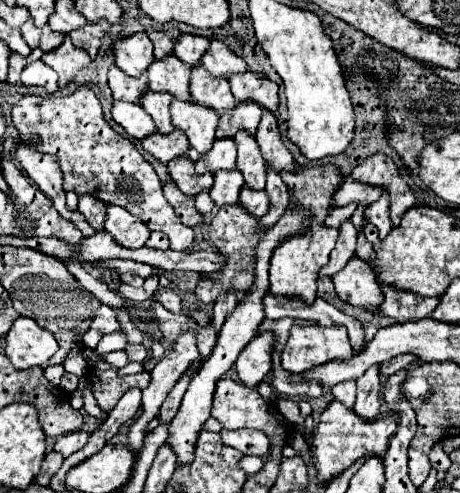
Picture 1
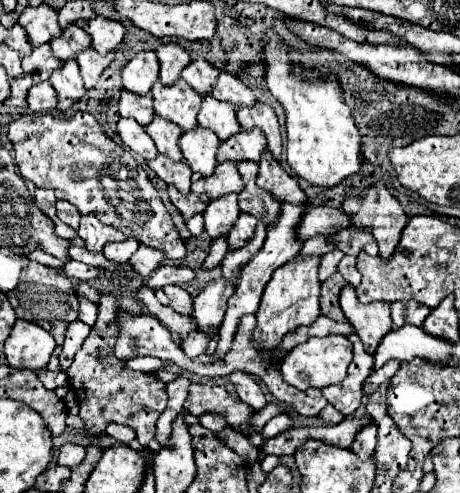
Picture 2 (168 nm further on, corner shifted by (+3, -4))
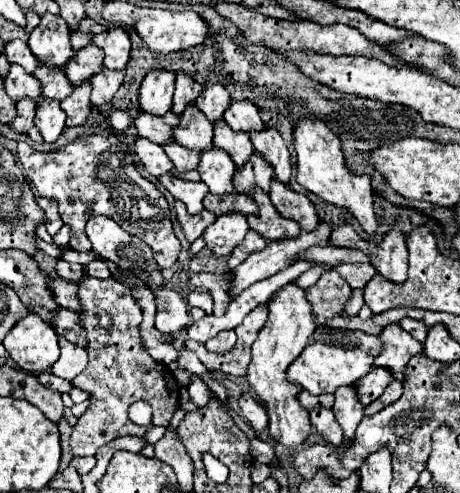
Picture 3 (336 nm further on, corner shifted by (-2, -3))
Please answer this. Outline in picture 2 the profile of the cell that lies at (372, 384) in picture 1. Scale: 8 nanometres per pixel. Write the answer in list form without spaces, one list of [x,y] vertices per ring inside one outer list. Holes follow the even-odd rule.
[[[367,424],[367,426],[359,428],[355,434],[355,440],[353,440],[353,446],[351,446],[351,448],[355,448],[355,454],[363,456],[363,460],[369,458],[375,450],[375,444],[377,444],[375,436],[377,436],[375,424]]]

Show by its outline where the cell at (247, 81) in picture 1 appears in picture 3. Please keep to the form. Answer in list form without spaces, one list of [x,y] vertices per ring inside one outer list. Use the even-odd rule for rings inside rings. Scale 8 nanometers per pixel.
[[[266,127],[264,131],[252,131],[250,141],[252,141],[254,149],[272,165],[274,177],[280,183],[288,185],[290,173],[292,173],[292,165],[290,165],[290,153],[288,153],[280,133],[276,129]]]

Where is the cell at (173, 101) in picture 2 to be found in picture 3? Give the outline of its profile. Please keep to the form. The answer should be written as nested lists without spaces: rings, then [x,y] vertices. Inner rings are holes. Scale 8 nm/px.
[[[190,105],[182,115],[180,115],[180,125],[174,129],[176,141],[190,149],[190,151],[208,151],[212,149],[212,123],[200,115],[196,105]]]

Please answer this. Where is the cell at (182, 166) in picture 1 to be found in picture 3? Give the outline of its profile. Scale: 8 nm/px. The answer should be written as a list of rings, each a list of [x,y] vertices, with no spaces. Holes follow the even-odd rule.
[[[176,203],[176,219],[182,225],[186,239],[194,243],[204,233],[204,229],[216,221],[216,215],[206,209],[200,211],[200,215],[188,215],[188,209],[182,203]]]

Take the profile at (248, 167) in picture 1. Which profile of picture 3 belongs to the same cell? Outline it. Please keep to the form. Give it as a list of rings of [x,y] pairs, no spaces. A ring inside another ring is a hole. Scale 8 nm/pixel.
[[[256,191],[256,195],[252,195],[260,215],[248,215],[248,225],[250,229],[254,229],[256,233],[260,233],[260,237],[264,237],[264,241],[280,241],[280,239],[294,239],[300,235],[300,227],[296,227],[296,223],[292,223],[290,219],[284,219],[276,207],[272,207],[268,195],[264,195],[262,191]]]

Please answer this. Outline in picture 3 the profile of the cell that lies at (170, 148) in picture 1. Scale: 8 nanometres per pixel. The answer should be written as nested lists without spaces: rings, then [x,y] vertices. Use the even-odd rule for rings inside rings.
[[[170,173],[160,177],[160,183],[164,189],[168,189],[172,193],[172,197],[176,201],[182,201],[188,209],[190,215],[200,213],[202,207],[202,199],[208,193],[208,187],[200,181],[200,183],[192,183],[192,181],[182,181],[182,179],[174,179]]]

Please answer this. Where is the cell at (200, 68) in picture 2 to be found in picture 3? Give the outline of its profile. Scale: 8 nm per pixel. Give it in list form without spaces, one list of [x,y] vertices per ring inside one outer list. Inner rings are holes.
[[[220,85],[206,87],[200,95],[200,99],[196,99],[196,107],[200,107],[200,111],[206,115],[206,119],[210,123],[222,121],[228,105],[230,105],[228,91],[224,91],[224,87],[220,87]]]

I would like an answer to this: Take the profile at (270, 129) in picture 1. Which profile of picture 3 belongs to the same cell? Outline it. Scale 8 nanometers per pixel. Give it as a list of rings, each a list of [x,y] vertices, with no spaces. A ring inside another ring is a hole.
[[[276,179],[272,181],[270,201],[282,217],[296,221],[302,231],[314,231],[316,225],[320,223],[310,199],[306,195],[296,193],[292,187],[288,187]]]

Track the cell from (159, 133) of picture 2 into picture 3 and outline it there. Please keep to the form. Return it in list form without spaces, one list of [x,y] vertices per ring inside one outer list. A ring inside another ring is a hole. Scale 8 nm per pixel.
[[[176,141],[164,145],[164,151],[166,151],[166,155],[170,157],[170,161],[174,163],[174,169],[176,169],[176,171],[186,173],[186,171],[198,169],[200,155],[196,155],[196,151],[188,151],[186,147],[180,147]]]

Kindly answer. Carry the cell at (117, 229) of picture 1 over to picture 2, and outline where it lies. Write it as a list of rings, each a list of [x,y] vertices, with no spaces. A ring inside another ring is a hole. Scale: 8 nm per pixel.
[[[127,238],[123,242],[109,242],[103,248],[103,254],[113,262],[129,262],[129,258],[135,254],[137,248],[139,248],[139,242],[135,238]]]

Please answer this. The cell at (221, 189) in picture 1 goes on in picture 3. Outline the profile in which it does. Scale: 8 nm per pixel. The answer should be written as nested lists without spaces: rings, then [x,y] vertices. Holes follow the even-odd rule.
[[[232,213],[216,219],[216,223],[204,231],[204,241],[214,255],[228,257],[234,251],[234,247],[244,241],[246,233],[248,233],[246,217]]]

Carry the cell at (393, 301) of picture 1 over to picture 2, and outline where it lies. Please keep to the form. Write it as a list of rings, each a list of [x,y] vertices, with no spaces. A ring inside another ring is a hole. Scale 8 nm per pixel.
[[[409,300],[409,302],[395,302],[395,304],[391,304],[393,328],[401,328],[403,324],[421,326],[429,312],[431,312],[431,310],[429,310],[427,306],[415,302],[415,300]]]

